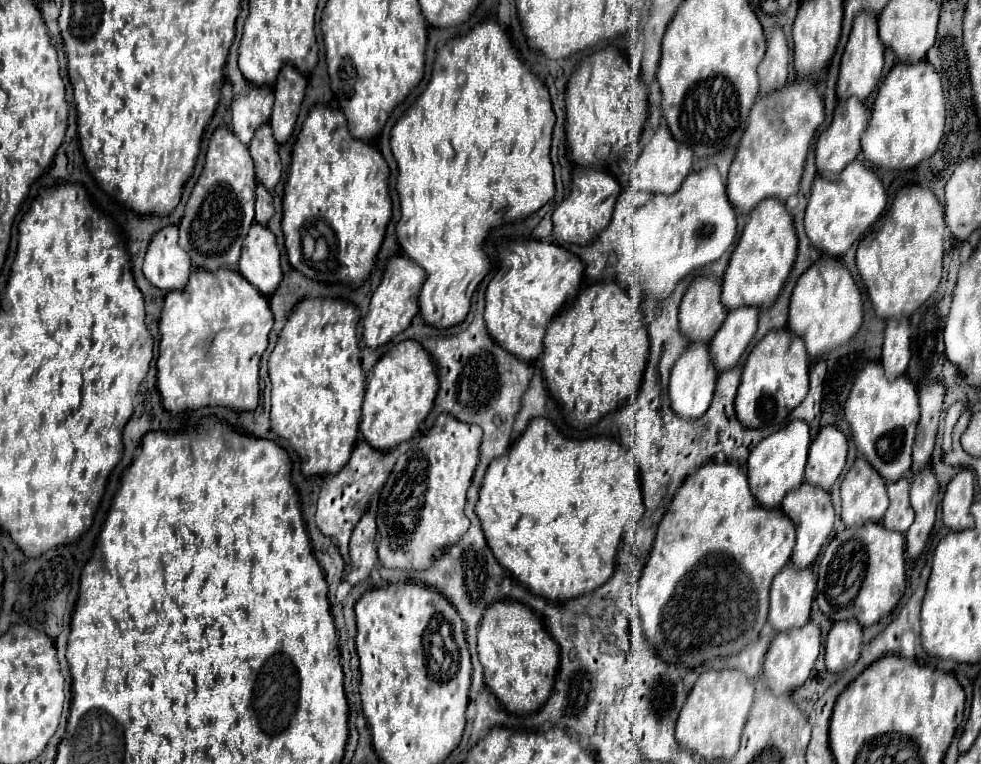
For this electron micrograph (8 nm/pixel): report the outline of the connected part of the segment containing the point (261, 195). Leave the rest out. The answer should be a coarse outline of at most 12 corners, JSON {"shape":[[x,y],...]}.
{"shape":[[256,188],[256,222],[266,226],[274,216],[272,196]]}

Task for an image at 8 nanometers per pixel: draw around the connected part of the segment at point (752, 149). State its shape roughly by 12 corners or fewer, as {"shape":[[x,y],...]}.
{"shape":[[796,80],[758,98],[730,166],[730,204],[798,194],[824,104]]}

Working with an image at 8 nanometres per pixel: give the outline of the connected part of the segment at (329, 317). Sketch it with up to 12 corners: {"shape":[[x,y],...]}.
{"shape":[[306,298],[270,354],[272,432],[338,474],[364,400],[360,310]]}

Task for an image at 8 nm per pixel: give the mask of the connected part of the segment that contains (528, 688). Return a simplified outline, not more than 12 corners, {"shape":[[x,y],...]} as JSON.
{"shape":[[496,602],[478,628],[486,686],[510,714],[544,706],[560,648],[540,616]]}

